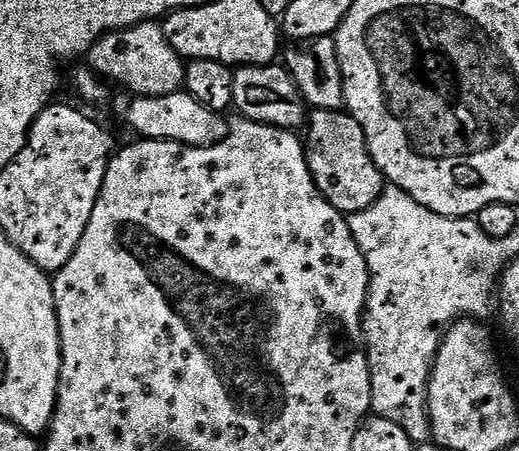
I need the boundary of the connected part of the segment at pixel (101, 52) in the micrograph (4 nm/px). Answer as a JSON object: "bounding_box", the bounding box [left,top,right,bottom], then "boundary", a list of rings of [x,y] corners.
{"bounding_box":[87,22,185,96],"boundary":[[[157,22],[136,24],[134,28],[102,36],[88,52],[87,64],[98,77],[114,80],[138,96],[166,96],[180,92],[185,82],[185,64],[167,42],[161,24]]]}

